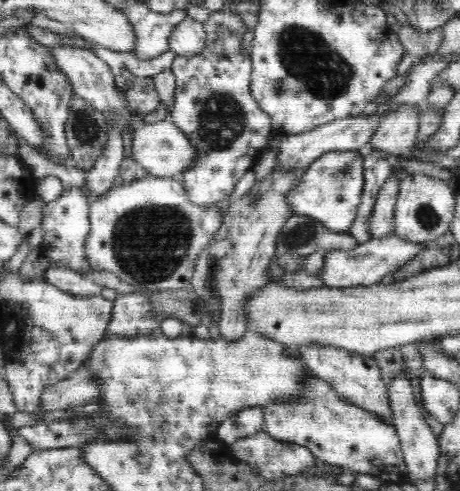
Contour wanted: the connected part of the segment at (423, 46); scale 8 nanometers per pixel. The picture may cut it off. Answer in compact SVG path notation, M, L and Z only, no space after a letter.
M398 26L397 36L404 49L411 55L413 62L423 55L432 54L442 43L443 27L422 32L416 32L410 26Z

